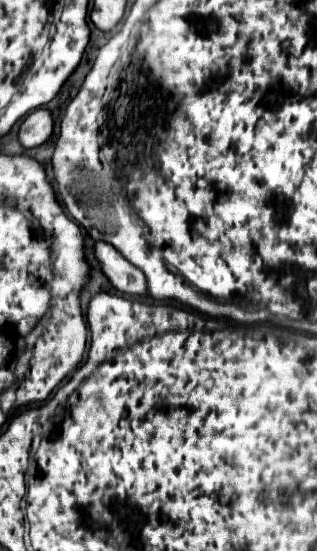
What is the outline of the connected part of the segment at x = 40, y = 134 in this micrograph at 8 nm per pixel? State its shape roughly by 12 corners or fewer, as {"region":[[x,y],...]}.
{"region":[[33,110],[19,128],[23,148],[41,146],[53,132],[49,110]]}

